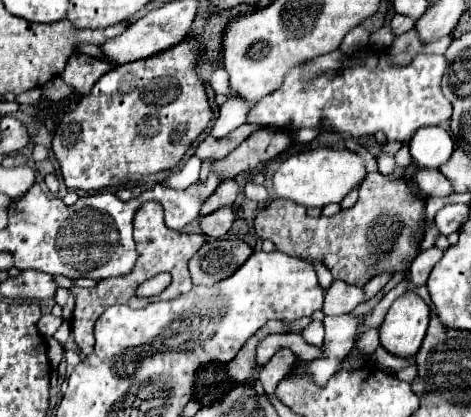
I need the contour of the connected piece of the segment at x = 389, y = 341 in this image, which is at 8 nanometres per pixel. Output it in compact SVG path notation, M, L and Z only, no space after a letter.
M406 292L392 302L380 326L380 344L396 356L414 356L426 336L428 322L428 304L416 292Z

